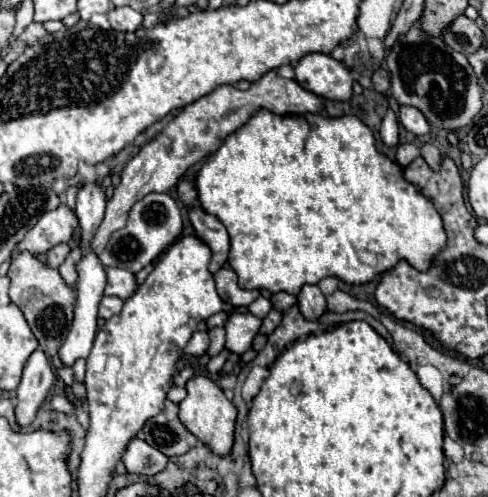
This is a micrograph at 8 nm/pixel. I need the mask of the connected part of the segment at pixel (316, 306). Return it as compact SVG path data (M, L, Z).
M304 286L298 294L298 306L304 318L318 320L326 312L326 298L318 286Z

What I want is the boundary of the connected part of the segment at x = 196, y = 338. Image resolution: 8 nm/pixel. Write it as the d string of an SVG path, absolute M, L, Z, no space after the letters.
M196 332L192 336L192 340L190 340L190 344L184 348L184 354L188 354L188 356L202 356L208 350L208 344L210 344L208 334L206 332Z

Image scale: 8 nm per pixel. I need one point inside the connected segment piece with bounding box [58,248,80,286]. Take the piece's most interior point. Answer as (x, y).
(68, 270)

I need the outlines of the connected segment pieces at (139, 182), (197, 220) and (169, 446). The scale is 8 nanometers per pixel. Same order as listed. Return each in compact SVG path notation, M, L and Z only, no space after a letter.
M274 70L264 74L260 80L252 82L248 90L238 90L234 86L218 86L210 94L188 104L152 142L142 146L138 156L134 156L122 170L122 180L114 188L112 198L106 204L106 216L94 236L94 252L102 252L108 244L112 232L126 226L130 208L150 192L170 192L178 180L186 174L190 166L202 158L214 154L218 144L232 132L236 132L258 108L268 108L274 114L318 114L324 110L324 102L314 92L306 92L296 80L286 80Z
M200 206L192 208L188 212L190 222L196 230L196 236L208 244L208 248L212 250L212 262L210 262L210 272L216 274L228 260L228 250L230 250L230 238L226 228L220 224L220 220L216 220L214 216L206 214Z
M166 400L166 408L144 424L146 442L170 458L186 454L196 446L198 438L186 430L178 418L178 404Z

